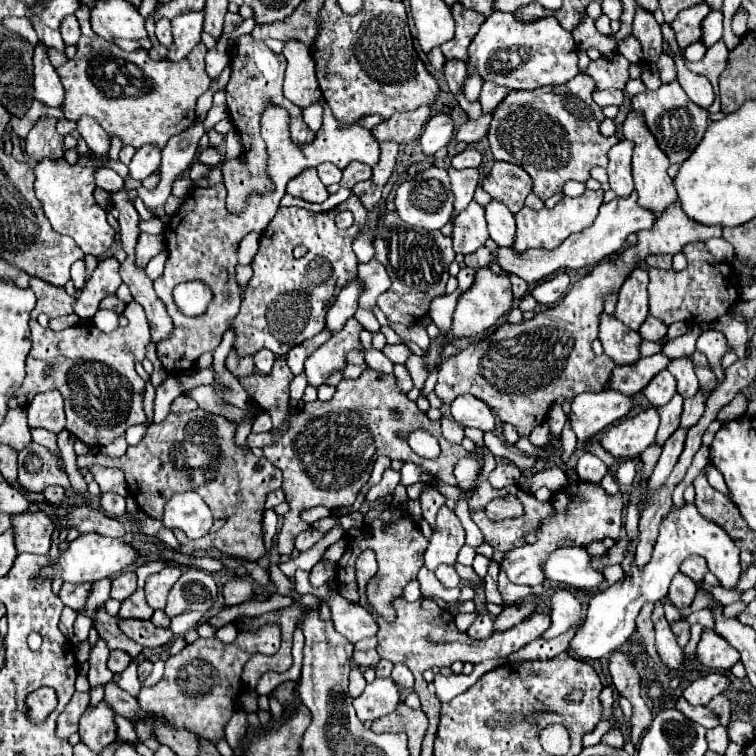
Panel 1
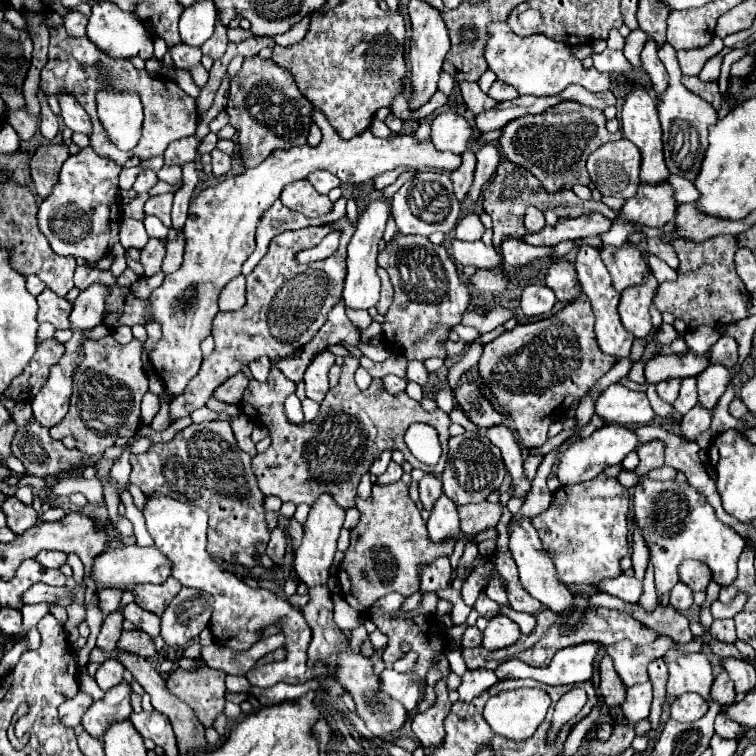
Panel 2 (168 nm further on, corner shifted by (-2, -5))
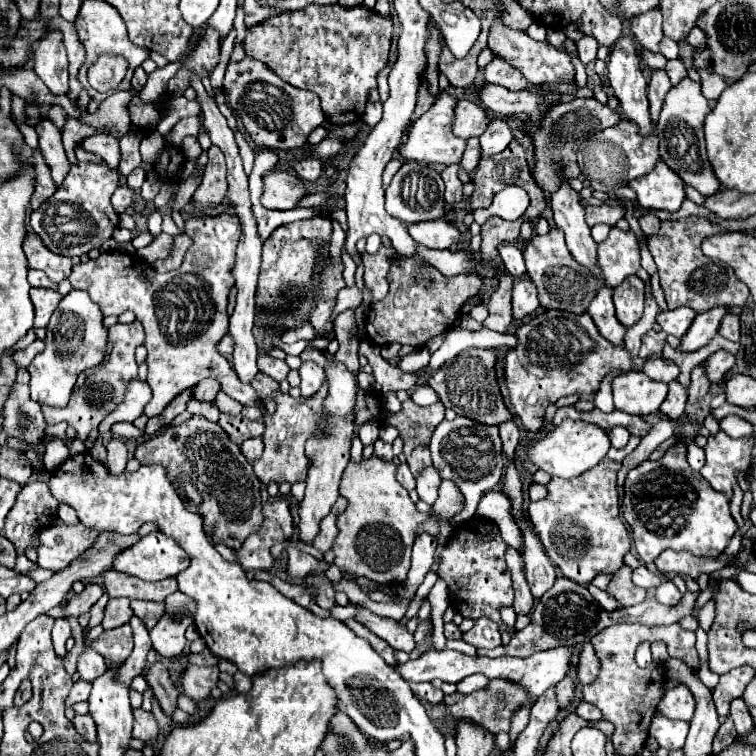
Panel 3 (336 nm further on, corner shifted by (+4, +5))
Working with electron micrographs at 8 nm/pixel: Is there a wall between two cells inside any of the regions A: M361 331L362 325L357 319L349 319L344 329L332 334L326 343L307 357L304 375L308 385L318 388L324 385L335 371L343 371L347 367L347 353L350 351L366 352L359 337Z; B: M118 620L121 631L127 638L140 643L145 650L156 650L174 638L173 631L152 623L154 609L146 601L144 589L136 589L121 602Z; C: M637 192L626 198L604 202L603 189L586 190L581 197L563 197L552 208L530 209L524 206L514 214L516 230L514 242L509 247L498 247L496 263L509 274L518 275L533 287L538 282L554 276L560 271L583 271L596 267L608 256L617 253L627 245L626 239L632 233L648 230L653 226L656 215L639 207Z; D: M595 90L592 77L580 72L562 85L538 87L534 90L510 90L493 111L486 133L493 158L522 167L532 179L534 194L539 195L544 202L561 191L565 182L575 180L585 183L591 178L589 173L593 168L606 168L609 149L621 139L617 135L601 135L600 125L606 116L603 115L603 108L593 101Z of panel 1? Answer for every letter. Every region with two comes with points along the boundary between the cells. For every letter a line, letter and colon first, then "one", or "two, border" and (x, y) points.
A: one
B: two, border (119, 620), (121, 618), (149, 620)
C: two, border (603, 201), (588, 226), (569, 234), (551, 250), (530, 248), (518, 253), (510, 249)
D: one

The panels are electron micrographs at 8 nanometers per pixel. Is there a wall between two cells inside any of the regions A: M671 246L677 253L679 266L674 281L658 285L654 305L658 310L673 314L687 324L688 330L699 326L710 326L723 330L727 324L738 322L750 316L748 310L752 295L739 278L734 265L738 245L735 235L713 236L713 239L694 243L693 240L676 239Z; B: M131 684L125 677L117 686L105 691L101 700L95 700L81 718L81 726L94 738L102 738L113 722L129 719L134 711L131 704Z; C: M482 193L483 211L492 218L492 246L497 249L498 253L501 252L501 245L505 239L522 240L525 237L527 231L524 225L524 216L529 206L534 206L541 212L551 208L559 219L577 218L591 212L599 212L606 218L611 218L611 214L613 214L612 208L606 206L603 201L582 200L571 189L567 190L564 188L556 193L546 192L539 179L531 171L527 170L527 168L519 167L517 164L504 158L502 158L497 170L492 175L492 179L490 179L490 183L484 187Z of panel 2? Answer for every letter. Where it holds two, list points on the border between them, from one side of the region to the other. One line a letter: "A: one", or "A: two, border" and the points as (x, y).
A: one
B: one
C: one

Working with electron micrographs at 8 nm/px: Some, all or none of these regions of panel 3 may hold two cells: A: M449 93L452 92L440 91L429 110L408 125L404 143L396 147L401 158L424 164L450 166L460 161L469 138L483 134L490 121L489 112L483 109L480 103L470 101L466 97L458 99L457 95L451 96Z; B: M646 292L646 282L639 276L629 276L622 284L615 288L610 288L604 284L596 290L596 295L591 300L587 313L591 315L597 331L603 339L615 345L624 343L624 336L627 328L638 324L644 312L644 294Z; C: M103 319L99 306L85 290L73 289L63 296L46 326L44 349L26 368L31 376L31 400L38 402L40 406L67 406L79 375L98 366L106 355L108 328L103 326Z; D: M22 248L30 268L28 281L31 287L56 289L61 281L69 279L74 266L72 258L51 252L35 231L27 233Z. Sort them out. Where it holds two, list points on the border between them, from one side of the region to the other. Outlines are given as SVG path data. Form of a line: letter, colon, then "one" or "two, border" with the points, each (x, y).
A: two, border (458, 99), (453, 109), (451, 130), (456, 136), (466, 140)
B: two, border (614, 288), (611, 299), (615, 308), (615, 314), (626, 328)
C: one
D: two, border (30, 268), (40, 269), (56, 286)

